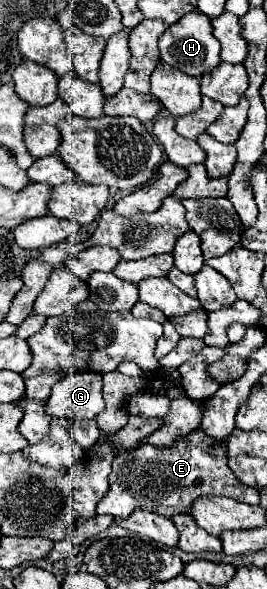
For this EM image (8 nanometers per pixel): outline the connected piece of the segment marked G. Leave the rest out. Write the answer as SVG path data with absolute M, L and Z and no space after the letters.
M96 372L72 374L60 380L48 398L46 412L68 420L94 420L102 410L102 376Z

